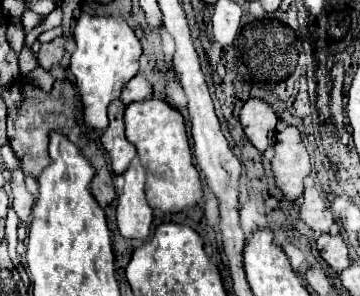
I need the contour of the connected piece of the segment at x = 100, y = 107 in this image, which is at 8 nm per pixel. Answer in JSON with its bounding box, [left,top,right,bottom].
[70,16,142,130]

